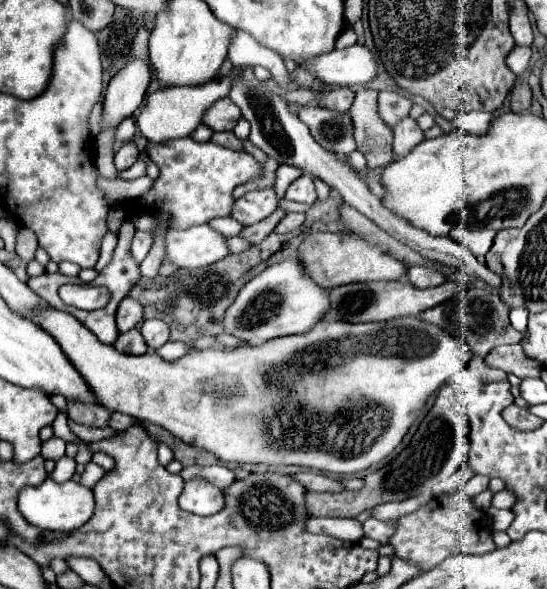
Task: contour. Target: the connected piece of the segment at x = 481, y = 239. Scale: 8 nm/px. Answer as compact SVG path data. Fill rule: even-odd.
M457 224L450 231L450 236L456 238L460 244L464 244L474 256L486 256L486 252L492 248L496 232L492 230L468 230L468 225Z

